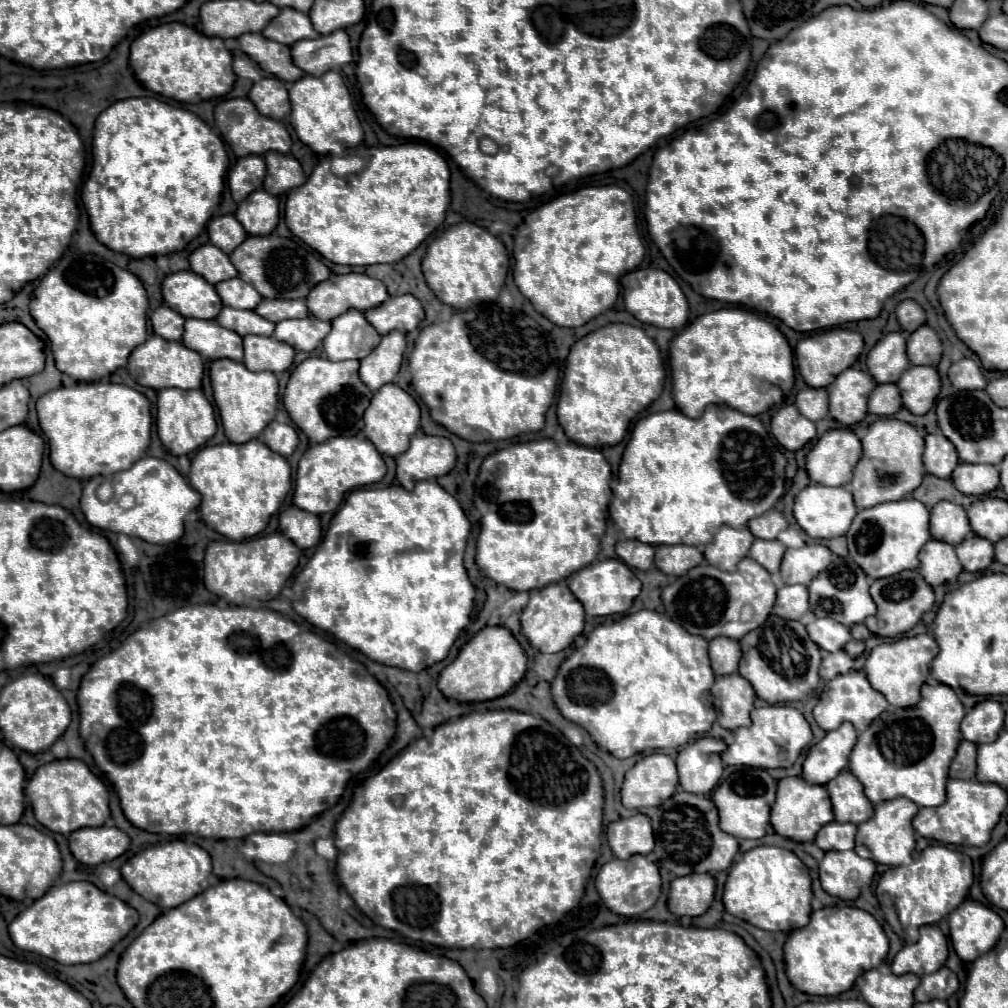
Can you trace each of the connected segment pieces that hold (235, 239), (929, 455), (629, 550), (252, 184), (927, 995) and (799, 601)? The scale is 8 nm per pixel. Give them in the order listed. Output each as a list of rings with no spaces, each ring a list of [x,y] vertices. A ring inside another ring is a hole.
[[[234,215],[214,217],[208,223],[208,235],[210,243],[218,245],[228,255],[246,239],[246,231],[242,229],[242,225],[238,225],[238,219]]]
[[[926,435],[926,451],[924,451],[924,467],[930,475],[950,477],[950,473],[958,465],[958,453],[944,435]]]
[[[628,539],[618,541],[616,553],[626,565],[640,569],[640,571],[648,571],[654,563],[654,547],[640,543],[640,541],[628,541]]]
[[[248,155],[236,161],[228,173],[228,187],[236,203],[244,201],[254,189],[262,189],[266,163],[260,155]]]
[[[948,967],[938,969],[938,973],[930,973],[930,977],[922,977],[920,985],[914,991],[916,1001],[946,1001],[950,995],[958,991],[958,977]]]
[[[784,585],[778,589],[774,613],[782,619],[800,619],[808,611],[808,589],[804,585]]]

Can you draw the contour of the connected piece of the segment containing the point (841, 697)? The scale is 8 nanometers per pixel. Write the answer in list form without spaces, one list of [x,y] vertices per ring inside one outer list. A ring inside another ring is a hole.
[[[850,671],[850,673],[836,677],[824,685],[820,701],[814,707],[814,719],[824,731],[838,729],[844,721],[850,721],[856,731],[862,731],[862,729],[868,729],[870,721],[874,721],[874,717],[878,717],[886,709],[888,709],[886,697],[882,697],[882,693],[872,689],[866,673],[864,671]]]

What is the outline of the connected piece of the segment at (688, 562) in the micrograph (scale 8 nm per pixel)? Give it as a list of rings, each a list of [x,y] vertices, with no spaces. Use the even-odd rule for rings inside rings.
[[[658,545],[656,547],[656,567],[666,575],[688,573],[694,565],[700,565],[704,555],[698,547],[690,545]]]

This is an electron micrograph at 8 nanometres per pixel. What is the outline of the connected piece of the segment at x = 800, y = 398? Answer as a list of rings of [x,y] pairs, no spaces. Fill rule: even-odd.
[[[806,387],[796,395],[796,407],[810,421],[824,419],[830,413],[830,409],[828,409],[828,391]]]

